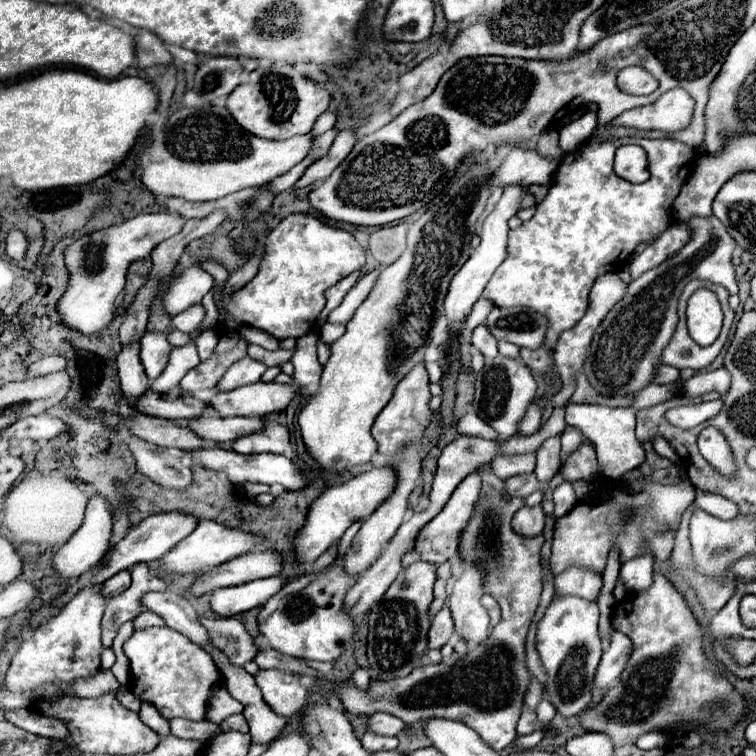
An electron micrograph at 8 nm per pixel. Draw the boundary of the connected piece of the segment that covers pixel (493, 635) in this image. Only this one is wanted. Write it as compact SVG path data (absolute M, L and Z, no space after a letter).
M482 466L480 474L480 498L468 526L460 534L458 554L464 564L484 564L484 590L486 594L496 596L502 608L502 620L492 628L484 644L470 648L470 652L460 660L420 666L406 678L390 680L388 684L370 682L368 692L360 692L354 684L342 684L342 688L336 690L336 696L350 714L370 716L374 712L388 712L406 724L414 724L418 720L426 722L432 718L464 722L474 728L490 748L500 752L516 738L522 696L528 688L524 640L542 592L540 548L544 544L544 536L526 538L516 534L510 520L526 502L510 496L504 480L500 480L490 466Z

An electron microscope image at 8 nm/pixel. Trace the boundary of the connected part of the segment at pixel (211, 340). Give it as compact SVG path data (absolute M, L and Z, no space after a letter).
M207 329L194 340L196 342L196 348L198 348L198 354L200 354L200 360L204 361L209 358L219 340L218 333L213 329Z

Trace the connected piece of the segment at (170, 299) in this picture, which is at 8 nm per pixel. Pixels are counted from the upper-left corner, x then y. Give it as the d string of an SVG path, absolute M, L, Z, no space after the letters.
M188 268L184 270L184 274L176 280L172 280L170 288L164 292L162 302L166 312L180 314L190 306L202 304L202 298L208 294L208 290L214 286L214 278L204 272L202 268Z

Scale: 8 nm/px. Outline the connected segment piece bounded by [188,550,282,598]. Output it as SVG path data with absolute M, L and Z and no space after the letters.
M272 550L246 552L244 556L228 560L222 566L200 574L188 590L192 592L194 598L200 598L218 588L230 588L258 578L278 576L280 568L282 568L282 558Z

